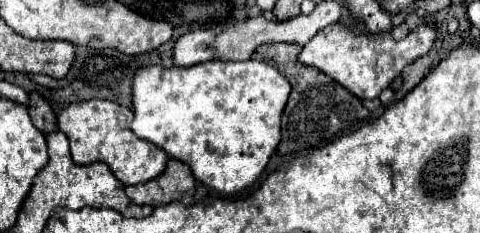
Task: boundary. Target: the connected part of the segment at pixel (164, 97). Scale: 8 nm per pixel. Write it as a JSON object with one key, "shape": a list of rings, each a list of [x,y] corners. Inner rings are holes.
{"shape":[[[211,60],[189,68],[147,66],[133,76],[133,122],[131,130],[165,150],[171,158],[191,166],[193,176],[223,196],[231,196],[251,186],[265,170],[281,140],[281,114],[291,92],[289,80],[263,60],[225,62]]]}

